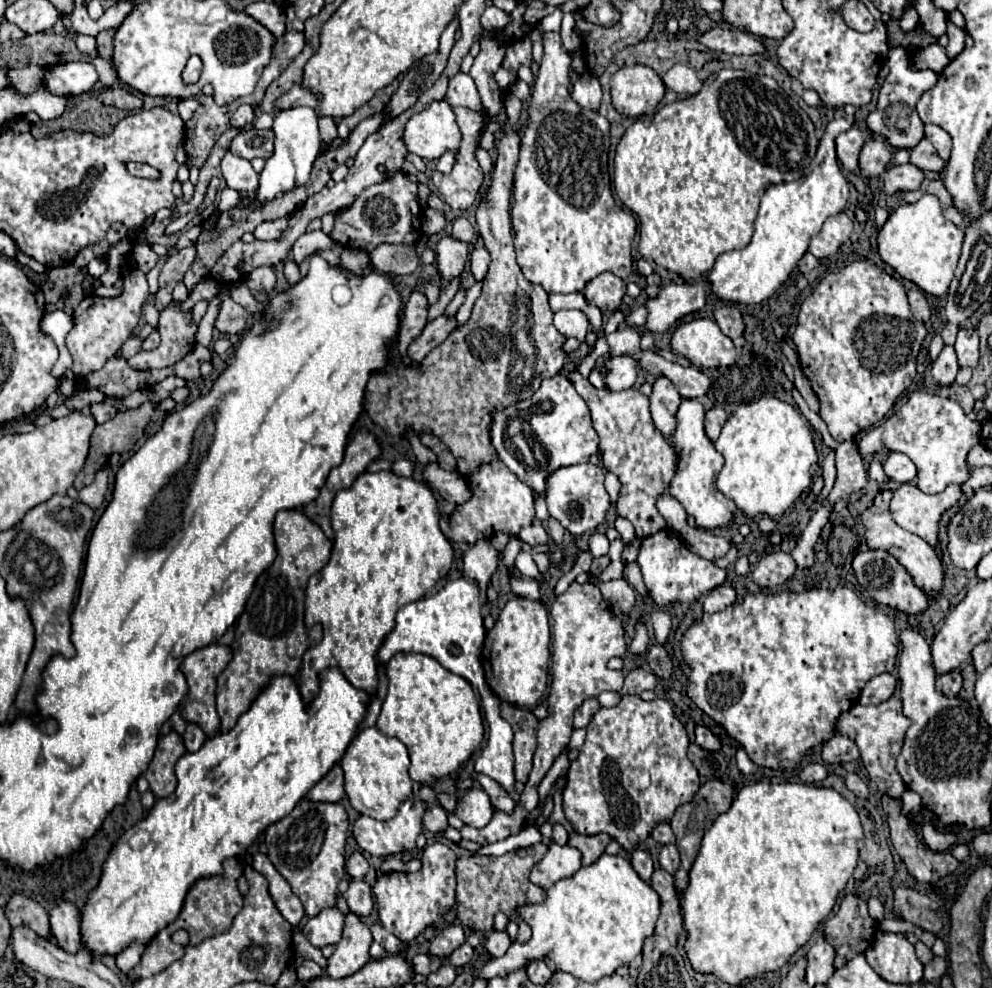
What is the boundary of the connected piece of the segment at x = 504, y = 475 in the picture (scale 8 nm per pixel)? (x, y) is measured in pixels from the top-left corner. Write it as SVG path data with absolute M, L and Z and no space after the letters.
M497 458L489 464L481 464L479 472L471 472L469 476L465 476L465 482L471 492L471 498L457 506L453 514L443 514L439 522L447 540L473 546L477 538L489 538L497 532L517 536L523 526L529 526L533 522L533 490L525 486L513 472L505 470L505 464L499 464Z

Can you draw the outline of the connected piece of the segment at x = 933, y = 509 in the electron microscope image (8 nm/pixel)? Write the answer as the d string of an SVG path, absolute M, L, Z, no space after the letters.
M903 484L895 490L890 503L893 520L902 528L929 540L939 550L941 514L953 508L961 498L957 484L947 486L941 494L923 494L915 484Z

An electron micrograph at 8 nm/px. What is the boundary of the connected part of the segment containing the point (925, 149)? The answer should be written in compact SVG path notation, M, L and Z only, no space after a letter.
M925 138L911 150L911 164L923 172L941 172L945 168L945 160L937 154L931 142L925 142Z

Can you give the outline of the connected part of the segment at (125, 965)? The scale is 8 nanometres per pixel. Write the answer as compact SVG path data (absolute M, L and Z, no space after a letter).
M131 944L125 952L121 952L121 954L115 958L117 968L119 968L121 972L129 972L133 966L137 966L143 950L145 950L143 944Z

